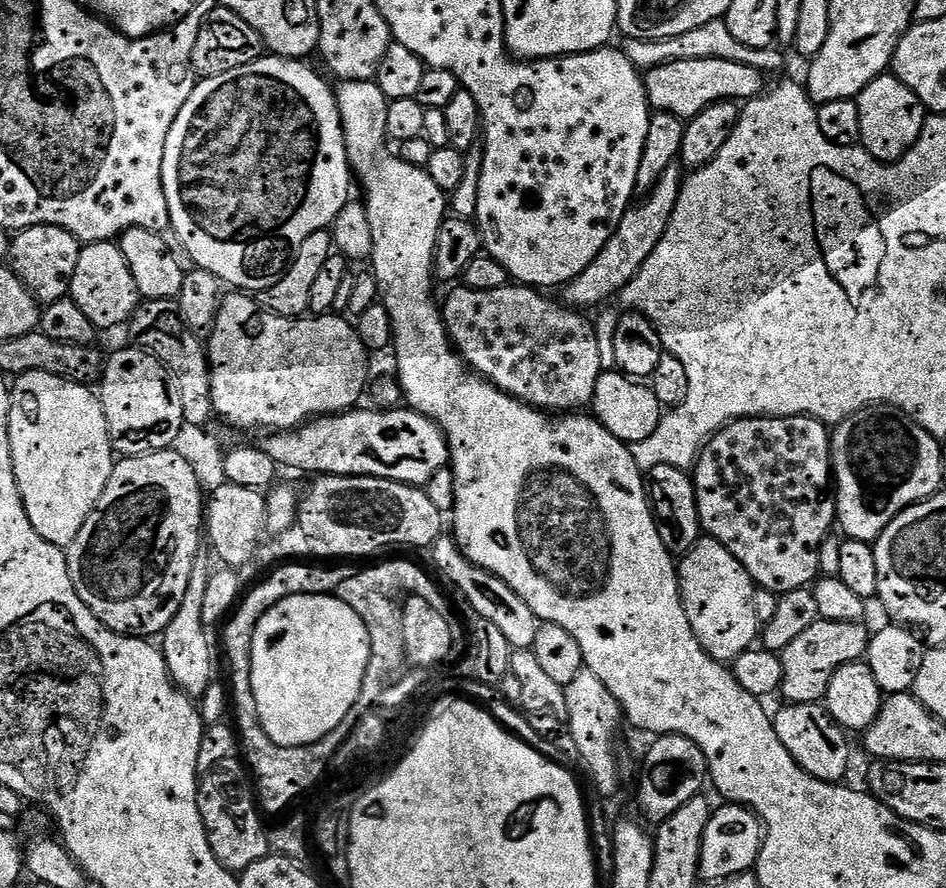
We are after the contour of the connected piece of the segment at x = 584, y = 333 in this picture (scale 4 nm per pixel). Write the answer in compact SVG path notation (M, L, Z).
M456 286L448 296L448 301L442 304L442 315L444 317L444 326L448 330L448 339L452 341L455 349L460 354L461 360L468 365L469 369L475 375L485 379L489 384L506 392L515 400L521 400L524 404L530 404L537 410L543 410L549 414L572 414L577 410L584 410L589 407L594 398L594 386L598 382L602 371L602 358L600 357L600 347L596 337L596 329L593 321L587 320L587 315L565 306L563 303L555 304L552 300L547 300L543 291L537 290L531 286L509 286L502 290L470 290L463 286Z

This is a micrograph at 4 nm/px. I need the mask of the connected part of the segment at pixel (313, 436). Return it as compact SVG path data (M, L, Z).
M349 410L346 412L338 412L335 416L321 416L315 422L309 422L295 430L289 430L279 434L272 434L268 441L262 444L265 452L270 454L270 458L274 458L277 465L288 468L297 468L300 472L316 472L312 474L323 474L326 476L373 476L379 480L392 480L396 484L410 484L413 486L427 486L430 478L434 478L434 474L438 474L443 468L449 467L448 444L444 440L444 433L440 431L433 420L427 420L425 416L421 416L419 412L411 410L391 410L372 412L360 412L361 410Z

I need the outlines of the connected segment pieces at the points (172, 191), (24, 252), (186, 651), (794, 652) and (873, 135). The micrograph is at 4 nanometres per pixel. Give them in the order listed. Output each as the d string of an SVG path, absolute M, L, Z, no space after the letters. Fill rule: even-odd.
M265 54L254 63L233 72L201 79L190 94L186 106L182 106L182 114L178 114L174 126L170 126L170 134L166 138L166 150L162 158L162 182L170 210L171 231L176 231L175 239L188 251L195 267L205 268L227 287L229 284L232 287L229 289L239 290L244 294L263 294L274 287L288 272L288 265L296 257L302 242L306 242L310 234L325 231L329 226L335 225L337 216L350 200L348 183L354 180L354 176L348 166L336 93L333 85L328 85L314 69L307 68L304 64L307 63L296 58Z
M30 226L11 237L7 263L39 303L47 306L69 295L81 247L74 234L58 226Z
M207 555L196 557L194 574L190 574L190 586L186 586L186 598L182 598L182 606L178 606L178 614L170 618L170 626L162 634L162 651L168 667L168 677L173 684L189 698L204 695L214 682L212 676L212 644L208 641L209 629L202 622L202 601L206 598L206 586L210 575Z
M816 620L814 626L810 626L810 630L804 631L799 638L794 638L794 642L790 642L790 646L786 646L784 652L779 653L780 661L782 662L782 670L784 671L784 681L780 687L779 695L785 696L783 699L789 704L820 704L821 701L827 697L828 687L830 686L830 678L836 673L839 668L846 666L847 664L854 664L865 659L868 650L868 641L870 639L869 629L864 629L865 625L860 622L834 622L833 620Z
M885 74L874 78L866 90L862 90L855 99L858 106L858 118L862 125L860 144L876 160L886 165L900 160L916 145L922 134L922 126L926 119L924 103L894 74Z

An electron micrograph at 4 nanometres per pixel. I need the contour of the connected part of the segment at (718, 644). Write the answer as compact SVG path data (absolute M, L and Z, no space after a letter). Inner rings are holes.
M702 538L679 561L678 575L680 577L680 601L686 610L686 618L690 620L690 626L702 650L706 650L708 656L713 660L731 662L757 643L758 621L754 614L754 594L757 585L753 584L742 562L738 562L738 558L734 558L734 554L726 550L726 546L722 546L717 540L711 538Z

